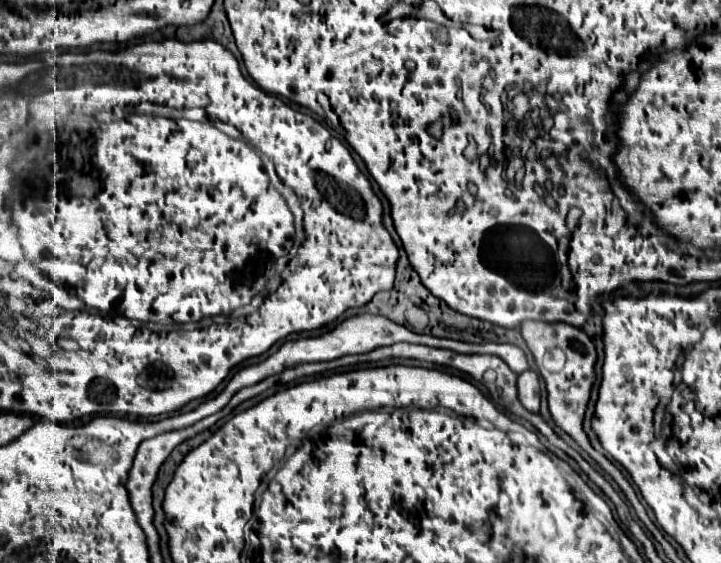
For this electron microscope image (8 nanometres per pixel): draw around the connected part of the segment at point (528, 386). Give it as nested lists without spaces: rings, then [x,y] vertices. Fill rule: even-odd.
[[[526,370],[518,376],[518,400],[522,406],[534,414],[538,414],[540,408],[540,382],[538,374],[532,370]]]

